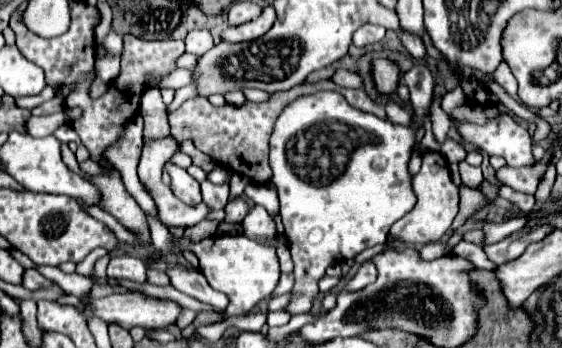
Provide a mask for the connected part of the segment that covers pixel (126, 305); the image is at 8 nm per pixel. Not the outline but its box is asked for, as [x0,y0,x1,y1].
[84,292,182,328]

